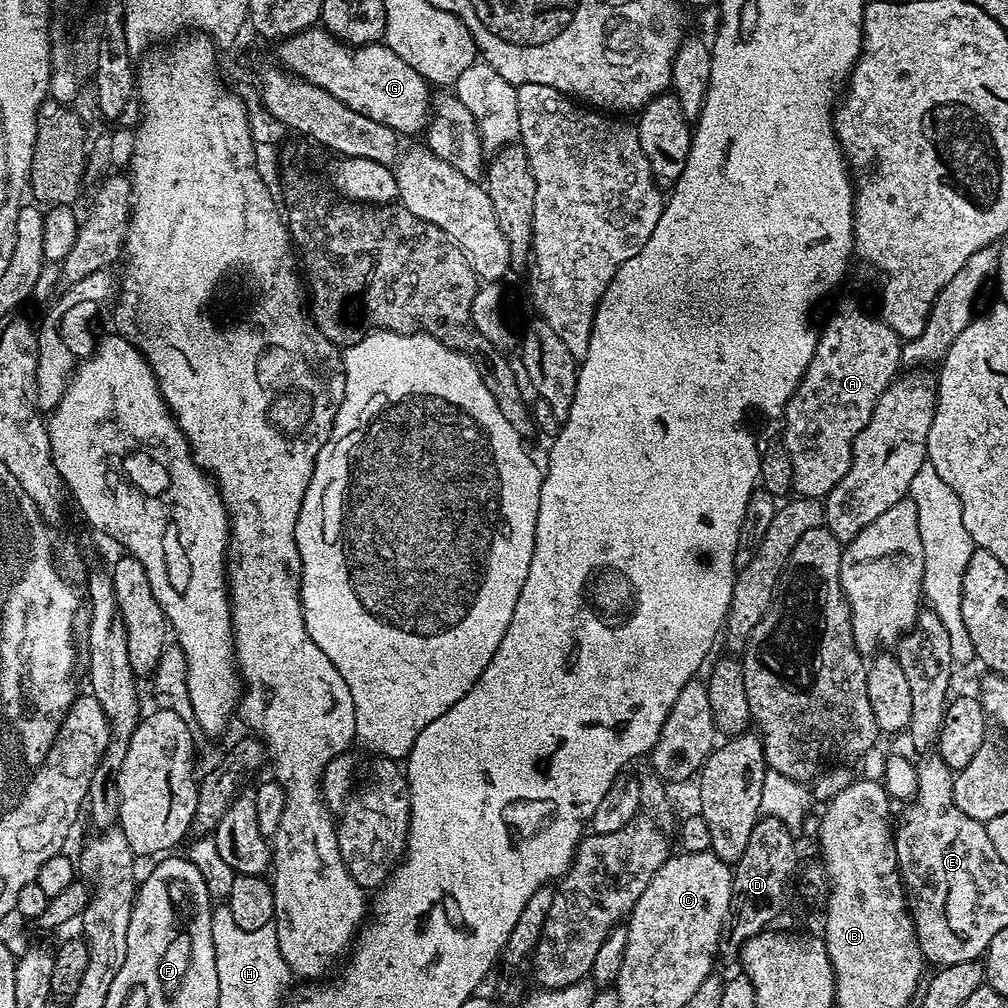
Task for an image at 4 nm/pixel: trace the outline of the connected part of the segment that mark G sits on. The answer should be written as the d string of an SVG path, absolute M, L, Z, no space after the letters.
M313 26L293 36L285 36L279 41L278 48L279 63L287 71L334 94L334 98L350 106L350 110L358 110L358 114L366 114L366 118L374 118L374 122L382 122L382 126L390 126L405 137L412 136L415 132L423 133L427 128L430 119L430 85L422 78L422 74L418 74L418 70L414 70L414 66L402 62L402 58L398 58L398 54L394 54L394 50L390 50L387 44L377 42L349 46L343 40L337 40L327 28Z

